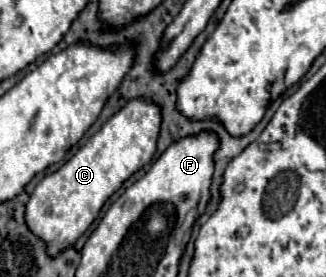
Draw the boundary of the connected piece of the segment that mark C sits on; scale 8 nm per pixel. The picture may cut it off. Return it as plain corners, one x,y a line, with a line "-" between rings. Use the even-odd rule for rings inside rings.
129,101
121,107
87,143
55,173
43,177
27,203
25,219
29,229
47,241
49,253
57,255
73,245
99,215
103,203
143,165
147,165
157,149
157,133
161,129
161,109
149,101

